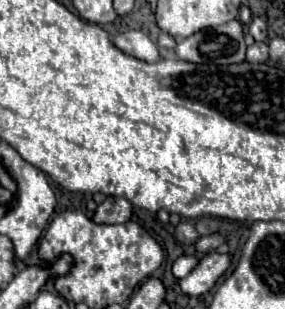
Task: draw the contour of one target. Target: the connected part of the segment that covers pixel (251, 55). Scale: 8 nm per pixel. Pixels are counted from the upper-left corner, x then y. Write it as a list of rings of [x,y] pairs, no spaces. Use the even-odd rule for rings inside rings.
[[[254,43],[246,51],[248,63],[264,63],[268,59],[268,45],[266,43]]]

